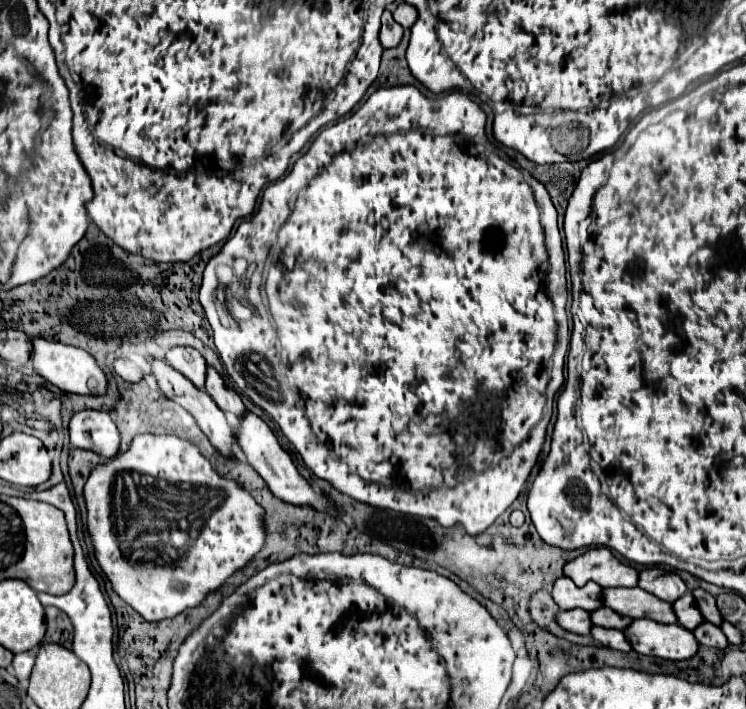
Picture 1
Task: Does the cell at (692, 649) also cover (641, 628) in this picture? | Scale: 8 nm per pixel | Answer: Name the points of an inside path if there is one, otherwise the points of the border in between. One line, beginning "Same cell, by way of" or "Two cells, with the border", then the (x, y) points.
Same cell, by way of (668, 637)

